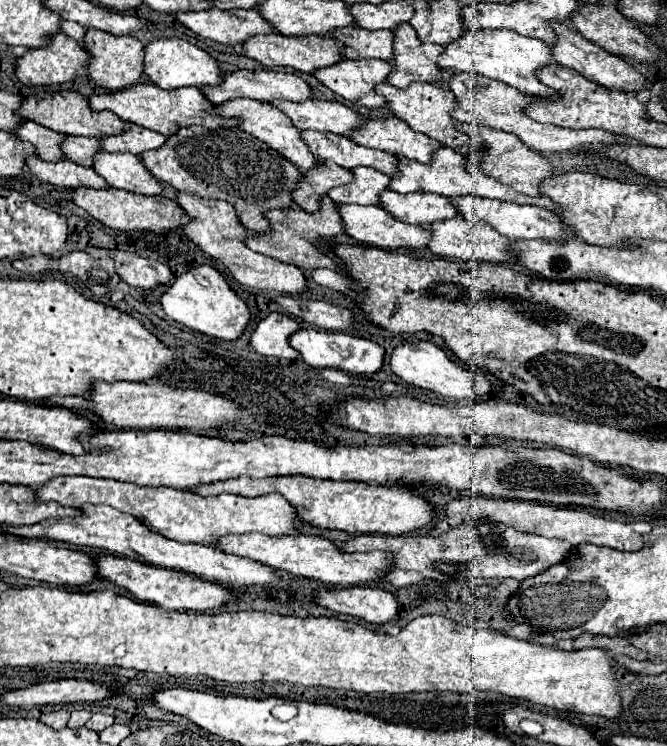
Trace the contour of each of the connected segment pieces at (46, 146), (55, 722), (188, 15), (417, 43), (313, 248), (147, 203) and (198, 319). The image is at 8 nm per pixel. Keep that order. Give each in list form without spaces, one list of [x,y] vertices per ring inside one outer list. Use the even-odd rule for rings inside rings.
[[[24,122],[14,134],[18,134],[22,140],[34,144],[38,148],[38,158],[42,158],[46,162],[66,160],[66,154],[62,152],[62,140],[66,138],[66,134],[54,132],[36,122]]]
[[[58,710],[58,712],[48,712],[48,714],[42,714],[40,720],[54,728],[54,730],[62,730],[66,724],[68,724],[68,718],[70,718],[70,712],[68,710]]]
[[[202,10],[182,12],[176,16],[180,24],[194,30],[202,38],[210,38],[218,44],[242,44],[258,34],[274,34],[270,22],[264,20],[258,10]]]
[[[410,24],[394,30],[394,72],[388,82],[398,88],[408,88],[412,82],[438,82],[444,70],[438,66],[444,54],[442,44],[424,44]]]
[[[330,196],[322,198],[320,212],[308,214],[300,208],[296,208],[296,210],[274,210],[274,212],[268,212],[266,218],[272,224],[272,232],[254,234],[246,242],[254,252],[272,256],[272,258],[286,262],[286,264],[294,264],[294,266],[302,268],[304,272],[312,272],[316,268],[332,268],[332,270],[340,268],[334,254],[322,250],[322,240],[334,240],[334,238],[346,234],[346,226],[342,222],[342,216],[338,214],[338,204]]]
[[[82,188],[74,190],[74,202],[84,208],[90,216],[100,220],[104,226],[122,230],[122,232],[132,232],[132,230],[148,230],[148,232],[172,232],[188,224],[192,218],[186,216],[186,212],[178,206],[176,200],[170,200],[166,196],[144,196],[144,194],[134,194],[118,188],[104,188],[104,190],[92,190],[92,188]]]
[[[202,264],[202,266],[190,268],[184,274],[180,274],[176,278],[176,282],[172,286],[168,286],[166,292],[160,296],[160,304],[168,318],[172,318],[196,332],[216,336],[222,340],[238,338],[250,320],[248,306],[228,286],[224,274],[218,272],[210,264]]]

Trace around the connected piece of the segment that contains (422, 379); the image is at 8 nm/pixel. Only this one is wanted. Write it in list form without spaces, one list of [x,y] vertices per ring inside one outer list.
[[[414,342],[414,344],[402,344],[402,346],[394,348],[392,358],[390,358],[390,368],[404,382],[414,384],[418,388],[438,392],[442,396],[450,396],[450,398],[472,398],[472,396],[476,396],[472,370],[468,370],[468,368],[460,366],[458,362],[454,362],[434,342]]]

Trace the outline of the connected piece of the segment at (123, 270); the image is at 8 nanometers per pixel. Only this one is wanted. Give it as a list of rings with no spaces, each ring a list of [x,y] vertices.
[[[106,250],[112,254],[112,260],[116,264],[118,276],[136,288],[154,288],[156,284],[166,284],[172,276],[170,268],[154,258],[144,258],[136,252],[128,250]]]

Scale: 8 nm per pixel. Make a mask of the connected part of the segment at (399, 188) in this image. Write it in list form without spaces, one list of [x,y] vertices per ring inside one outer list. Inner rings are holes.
[[[440,148],[438,152],[434,152],[432,162],[430,164],[420,164],[416,160],[406,160],[406,158],[398,158],[402,160],[402,174],[392,176],[390,182],[390,190],[400,192],[400,194],[410,194],[410,192],[432,192],[432,194],[440,194],[440,196],[468,196],[468,194],[476,194],[482,198],[496,198],[496,200],[504,200],[504,202],[516,202],[516,204],[530,204],[530,206],[540,206],[546,210],[554,210],[558,208],[556,202],[552,202],[548,196],[526,196],[522,192],[516,192],[514,188],[498,182],[496,178],[484,174],[484,172],[472,172],[468,166],[468,156],[452,150],[452,148]],[[448,158],[452,158],[448,162]]]

